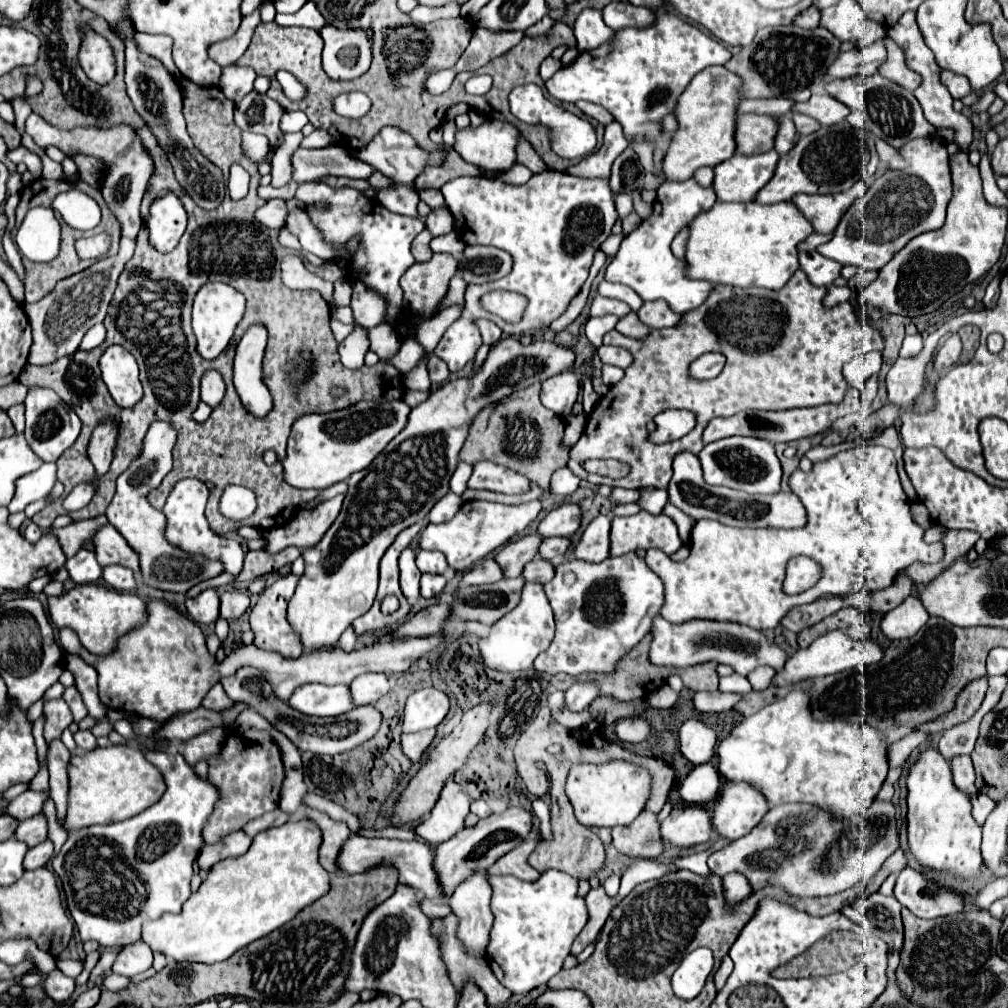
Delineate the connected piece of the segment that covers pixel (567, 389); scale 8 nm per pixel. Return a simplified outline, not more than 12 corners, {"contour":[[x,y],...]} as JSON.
{"contour":[[563,371],[541,383],[541,403],[569,415],[579,379]]}

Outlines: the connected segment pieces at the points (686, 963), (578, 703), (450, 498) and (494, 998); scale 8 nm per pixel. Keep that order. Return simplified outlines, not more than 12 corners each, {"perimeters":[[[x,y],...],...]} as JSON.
{"perimeters":[[[695,949],[671,979],[681,999],[697,997],[711,969],[713,953]],[[573,683],[565,707],[583,711],[599,695],[597,683]],[[449,491],[429,513],[431,523],[445,523],[463,499]],[[453,915],[431,921],[455,991],[467,983],[485,993],[487,1005],[513,997],[487,963],[475,961],[455,937]]]}

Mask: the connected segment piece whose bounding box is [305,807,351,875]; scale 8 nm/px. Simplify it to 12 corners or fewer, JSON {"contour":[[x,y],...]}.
{"contour":[[305,807],[323,833],[319,863],[339,875],[335,859],[343,841],[351,835],[345,823],[333,821],[323,811]]}

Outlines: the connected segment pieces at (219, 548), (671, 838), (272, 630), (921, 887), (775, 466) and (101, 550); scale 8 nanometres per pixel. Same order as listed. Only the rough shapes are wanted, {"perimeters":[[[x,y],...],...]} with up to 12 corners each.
{"perimeters":[[[179,481],[167,497],[165,539],[239,575],[243,547],[211,531],[209,489]],[[699,805],[673,809],[661,839],[677,849],[709,841],[711,817]],[[299,575],[279,577],[259,595],[251,629],[255,645],[299,657],[287,605]],[[905,867],[895,899],[921,919],[963,911],[963,897]],[[727,437],[699,453],[703,479],[777,493],[781,463],[765,439]],[[107,523],[93,535],[101,567],[123,565],[141,579],[139,555]]]}

